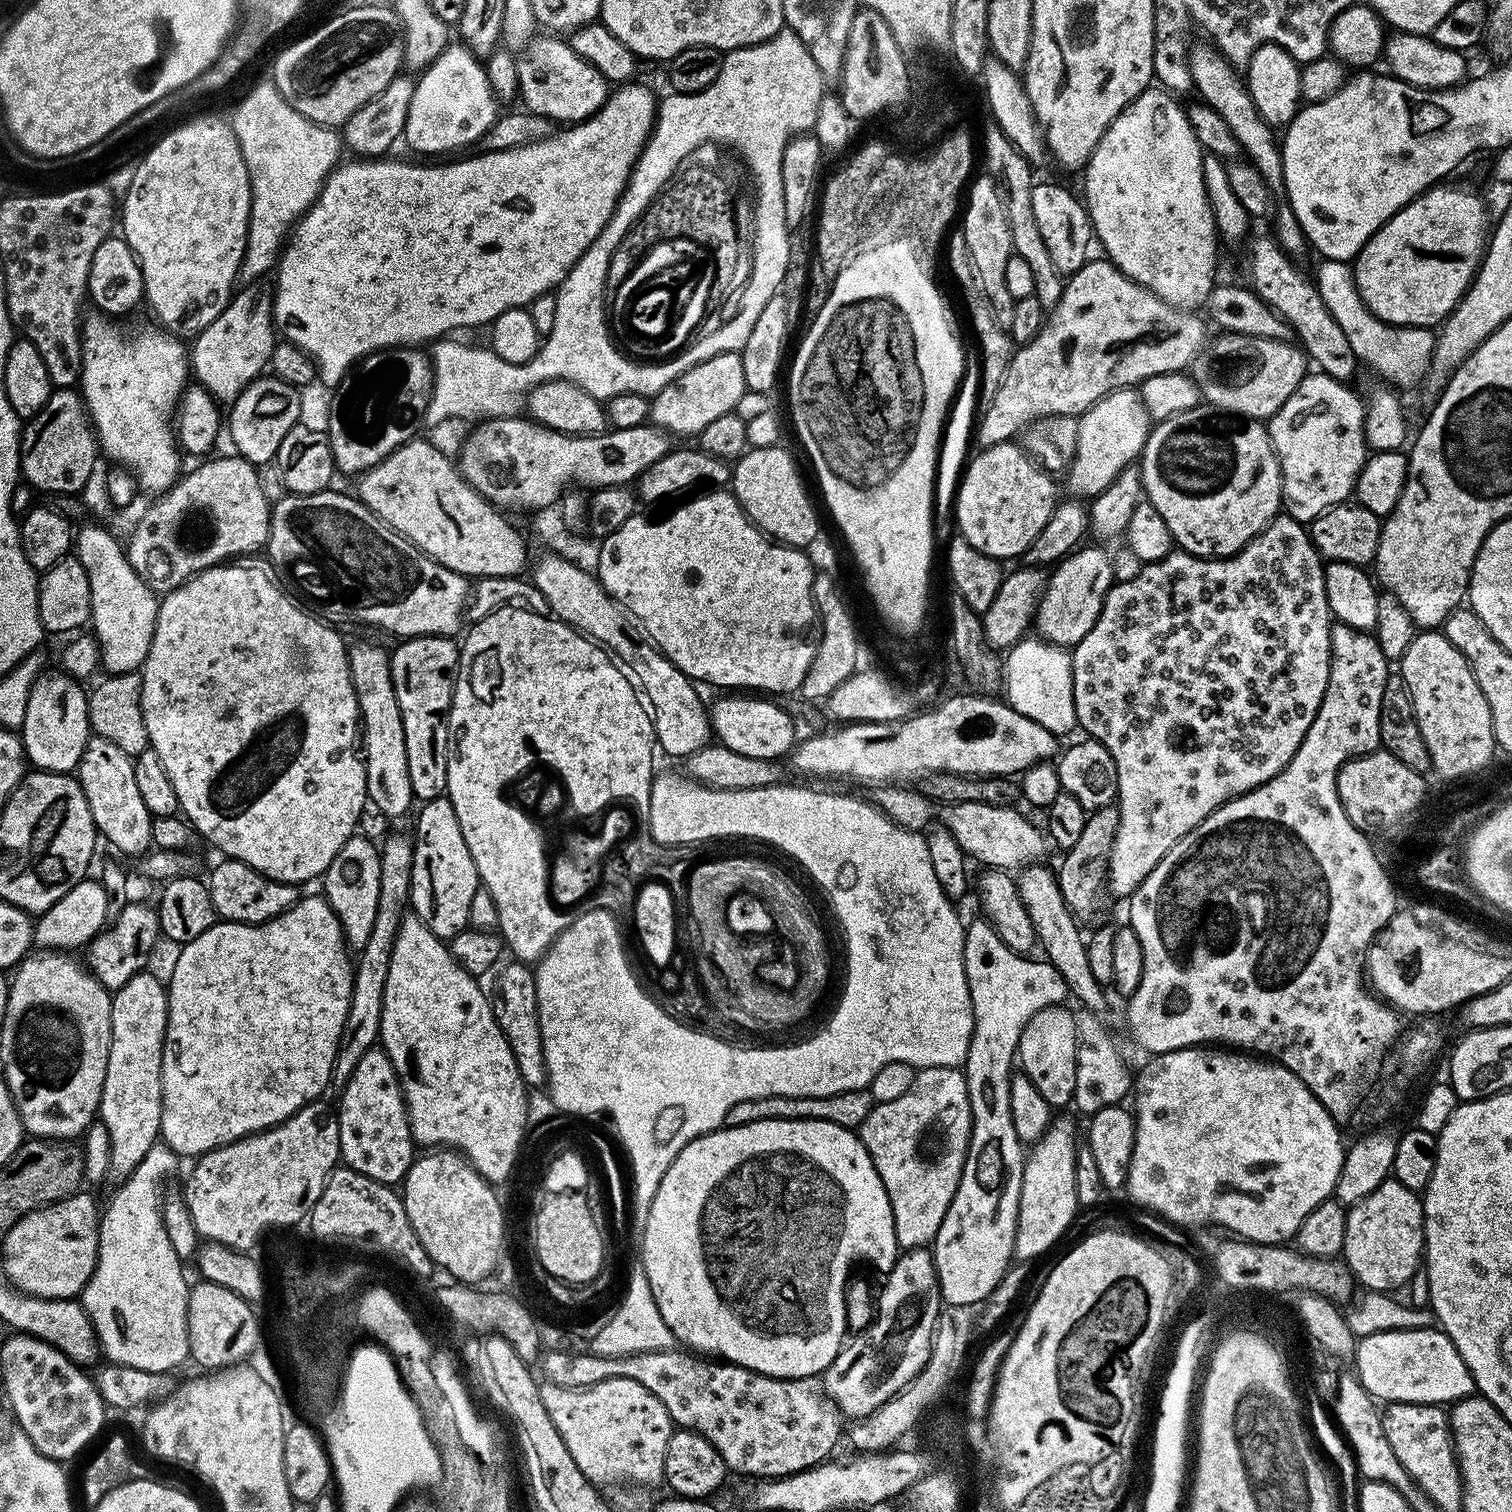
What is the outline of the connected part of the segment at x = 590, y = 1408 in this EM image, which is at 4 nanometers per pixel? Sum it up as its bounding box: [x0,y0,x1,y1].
[540,1377,674,1486]

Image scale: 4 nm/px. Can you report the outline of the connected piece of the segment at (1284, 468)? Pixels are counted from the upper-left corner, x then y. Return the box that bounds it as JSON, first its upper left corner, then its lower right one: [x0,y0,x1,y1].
[1267,370,1370,522]

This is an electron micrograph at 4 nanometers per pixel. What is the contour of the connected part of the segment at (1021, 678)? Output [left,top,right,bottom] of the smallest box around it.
[1002,638,1077,734]

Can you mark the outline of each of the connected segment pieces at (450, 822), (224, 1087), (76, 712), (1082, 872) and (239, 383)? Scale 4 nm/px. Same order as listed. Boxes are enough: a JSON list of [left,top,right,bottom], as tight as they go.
[[410,795,482,942],[160,895,354,1158],[22,674,90,774],[1058,806,1120,924],[190,296,278,404]]

